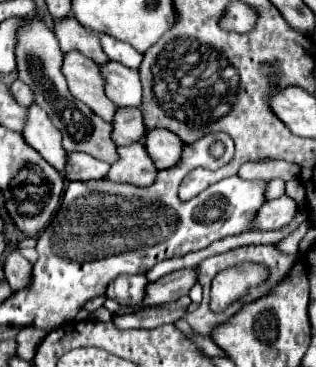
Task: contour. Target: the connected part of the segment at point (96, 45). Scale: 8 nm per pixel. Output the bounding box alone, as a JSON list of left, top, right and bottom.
[56,17,108,63]

